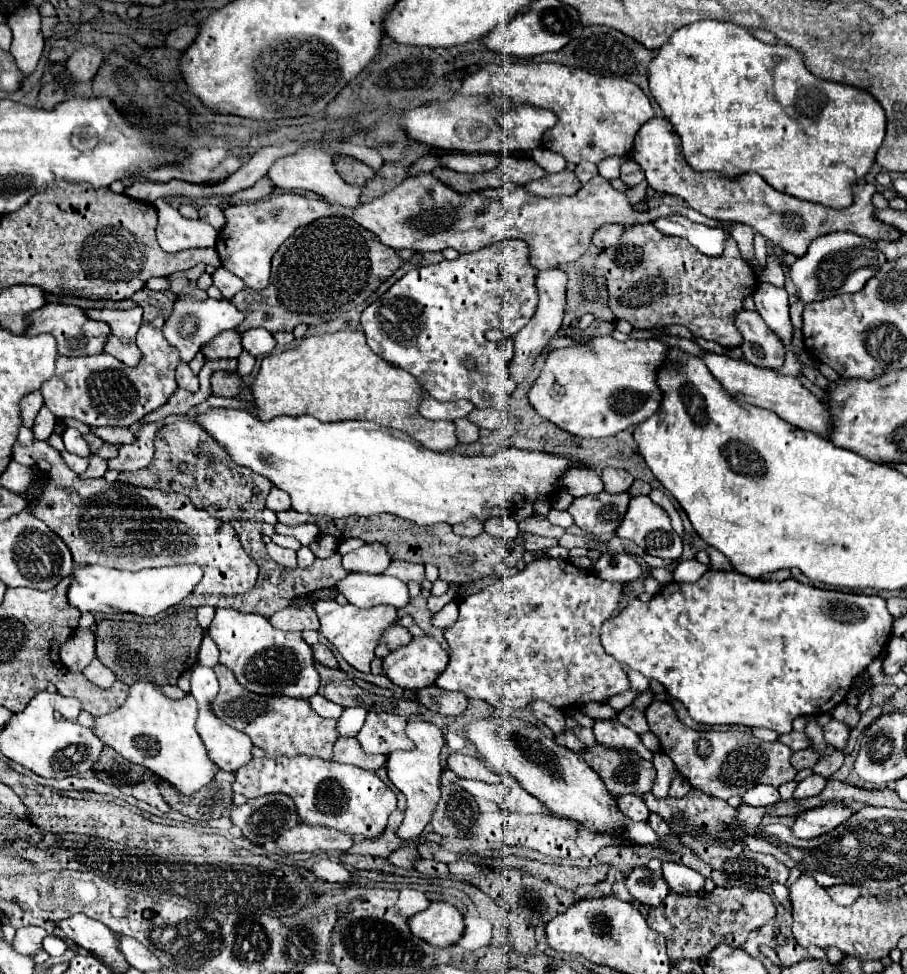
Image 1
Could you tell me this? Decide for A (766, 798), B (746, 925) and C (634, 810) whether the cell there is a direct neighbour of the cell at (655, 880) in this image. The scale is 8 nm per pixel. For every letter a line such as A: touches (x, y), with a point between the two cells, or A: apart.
A: apart
B: touches (660, 902)
C: apart

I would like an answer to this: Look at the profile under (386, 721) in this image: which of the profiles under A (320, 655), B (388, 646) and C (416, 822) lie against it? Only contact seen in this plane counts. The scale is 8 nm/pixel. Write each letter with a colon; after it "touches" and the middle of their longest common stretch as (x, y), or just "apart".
A: apart
B: apart
C: touches (409, 740)

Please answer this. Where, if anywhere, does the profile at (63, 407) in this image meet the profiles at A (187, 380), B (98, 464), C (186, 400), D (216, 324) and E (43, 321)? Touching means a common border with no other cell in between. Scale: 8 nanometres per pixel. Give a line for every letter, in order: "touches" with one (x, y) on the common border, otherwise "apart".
A: touches (174, 375)
B: apart
C: touches (157, 407)
D: touches (171, 344)
E: touches (80, 356)

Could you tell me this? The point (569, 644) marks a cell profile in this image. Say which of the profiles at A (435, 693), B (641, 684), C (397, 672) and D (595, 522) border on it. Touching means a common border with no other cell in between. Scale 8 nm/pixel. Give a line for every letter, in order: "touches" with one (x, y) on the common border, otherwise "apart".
A: touches (452, 690)
B: touches (628, 680)
C: touches (444, 668)
D: apart

